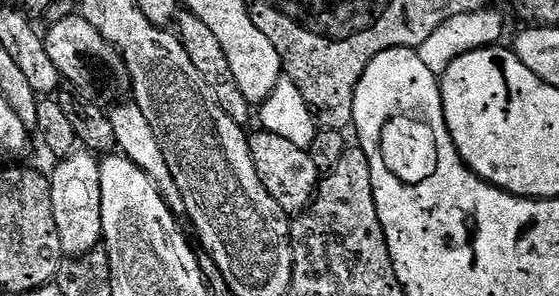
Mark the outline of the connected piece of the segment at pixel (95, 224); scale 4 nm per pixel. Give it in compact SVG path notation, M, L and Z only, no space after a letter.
M76 150L56 164L59 165L49 172L53 215L64 253L68 257L78 258L86 252L96 251L103 238L100 161L86 150Z

